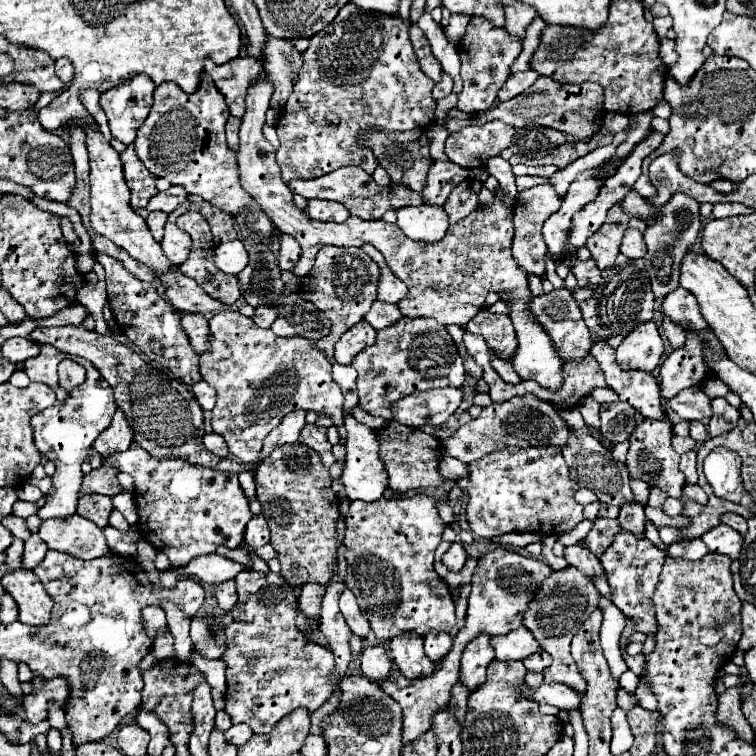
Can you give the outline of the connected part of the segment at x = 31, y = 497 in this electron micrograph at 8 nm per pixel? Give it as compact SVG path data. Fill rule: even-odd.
M24 484L24 486L18 490L18 498L20 498L20 500L38 502L42 496L44 496L44 494L42 494L42 492L40 492L40 488L38 488L38 486L34 486L34 484Z

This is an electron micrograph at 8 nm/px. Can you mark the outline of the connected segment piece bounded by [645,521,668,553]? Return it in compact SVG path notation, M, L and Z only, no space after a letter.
M647 521L645 525L645 537L648 538L656 547L660 548L660 550L667 553L666 548L668 548L668 546L660 540L658 530L649 521Z

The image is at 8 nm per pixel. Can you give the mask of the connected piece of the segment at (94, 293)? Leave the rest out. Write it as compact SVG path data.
M100 280L98 284L86 284L78 292L78 302L85 306L95 320L95 331L102 335L109 335L110 328L106 325L102 314L102 305L108 301L106 284Z

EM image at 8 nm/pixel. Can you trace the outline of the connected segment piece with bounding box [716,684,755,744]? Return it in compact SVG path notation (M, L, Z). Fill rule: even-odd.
M742 684L736 688L726 688L726 692L718 696L716 719L721 726L732 728L738 738L751 744L754 741L755 744L754 732L740 712L740 688Z

